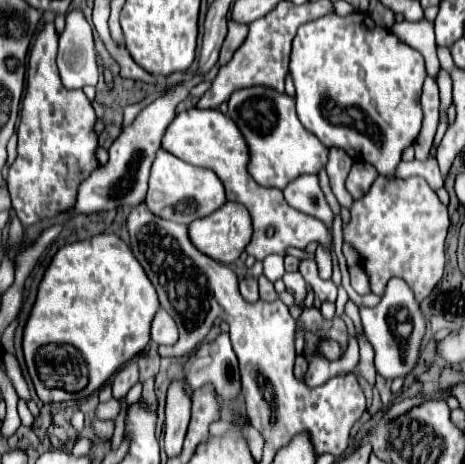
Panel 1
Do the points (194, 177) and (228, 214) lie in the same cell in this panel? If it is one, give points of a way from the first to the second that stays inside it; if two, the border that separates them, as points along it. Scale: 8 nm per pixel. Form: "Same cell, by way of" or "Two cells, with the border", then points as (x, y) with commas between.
Two cells, with the border (187, 225), (190, 224), (190, 222), (196, 221), (198, 218), (208, 217), (210, 214), (213, 214), (216, 210), (219, 210), (227, 201)

